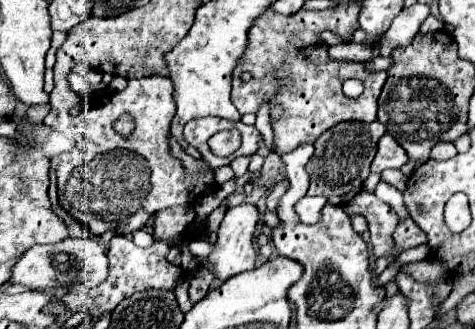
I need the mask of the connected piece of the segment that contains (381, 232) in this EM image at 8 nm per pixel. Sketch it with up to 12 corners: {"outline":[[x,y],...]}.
{"outline":[[361,190],[345,214],[369,222],[375,256],[391,252],[399,216],[375,194]]}

